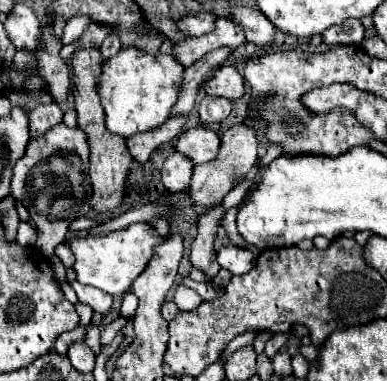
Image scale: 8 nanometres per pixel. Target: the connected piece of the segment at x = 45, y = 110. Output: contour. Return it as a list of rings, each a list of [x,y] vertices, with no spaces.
[[[52,102],[52,104],[36,106],[34,110],[30,110],[28,118],[30,118],[30,138],[38,138],[56,124],[60,124],[64,120],[64,112],[56,102]]]

